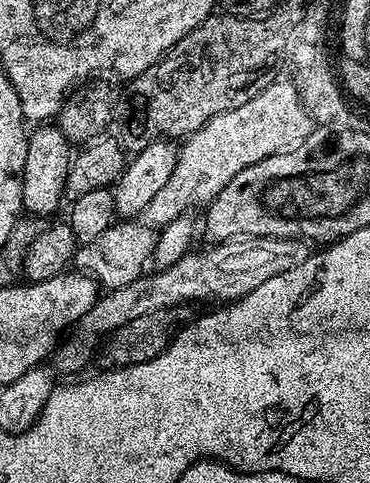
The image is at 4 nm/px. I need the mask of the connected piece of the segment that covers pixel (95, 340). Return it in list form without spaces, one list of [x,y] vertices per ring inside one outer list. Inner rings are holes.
[[[241,237],[230,241],[220,241],[210,247],[212,249],[203,249],[200,253],[192,251],[185,254],[181,259],[177,259],[177,263],[173,267],[139,277],[133,283],[120,289],[104,292],[98,303],[74,326],[73,332],[70,334],[72,337],[64,345],[62,342],[54,350],[53,362],[55,361],[56,365],[54,368],[56,370],[59,368],[63,373],[79,373],[90,361],[93,361],[100,348],[101,338],[114,333],[125,323],[137,319],[137,315],[145,315],[149,311],[161,311],[174,305],[196,303],[195,301],[215,301],[211,303],[237,301],[245,295],[249,295],[249,291],[261,287],[261,283],[273,279],[273,275],[281,275],[281,271],[293,271],[293,267],[297,267],[297,263],[305,263],[305,259],[313,252],[312,246],[298,237]]]

